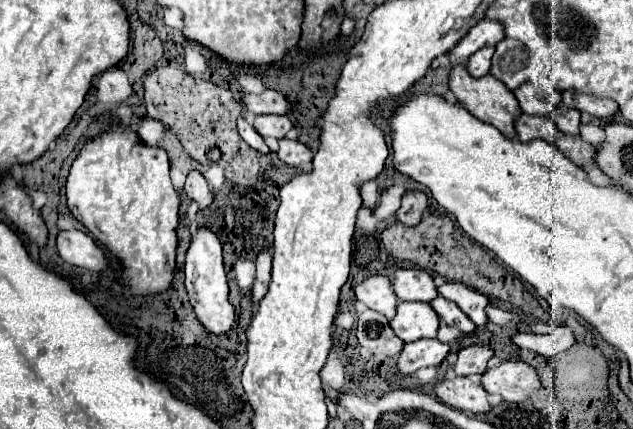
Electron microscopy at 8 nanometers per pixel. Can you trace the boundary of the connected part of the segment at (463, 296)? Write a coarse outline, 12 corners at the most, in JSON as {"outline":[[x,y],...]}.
{"outline":[[444,282],[438,294],[458,304],[476,324],[486,326],[488,298],[460,282]]}

